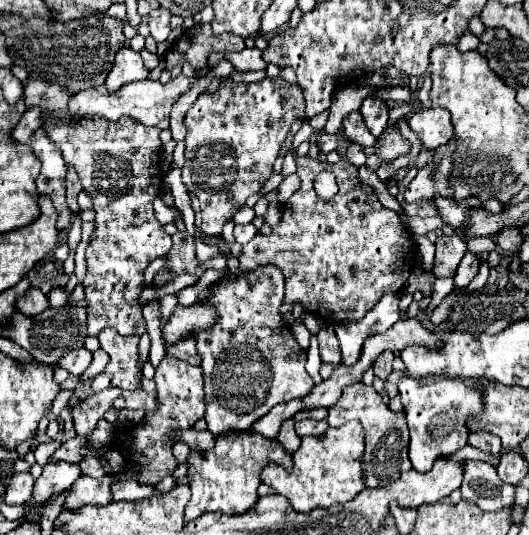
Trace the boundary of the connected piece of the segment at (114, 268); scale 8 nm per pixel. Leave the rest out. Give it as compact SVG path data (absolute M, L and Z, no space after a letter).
M29 78L25 82L25 102L27 106L41 106L47 108L49 114L45 116L45 130L47 136L59 146L63 152L65 162L71 162L81 178L83 190L93 200L95 210L95 230L91 236L91 242L87 246L87 276L83 282L85 288L85 300L87 300L87 334L97 336L103 328L111 326L119 334L129 336L137 334L141 336L145 332L145 318L141 314L141 306L137 304L139 292L143 290L143 270L151 260L157 256L165 256L171 250L171 236L163 230L163 224L155 218L153 200L161 192L161 168L159 168L159 152L161 152L161 140L159 140L159 128L157 126L143 126L137 120L131 120L129 116L123 116L117 122L111 122L103 116L93 118L69 118L65 116L65 90L57 88L53 84L47 84L43 80Z

